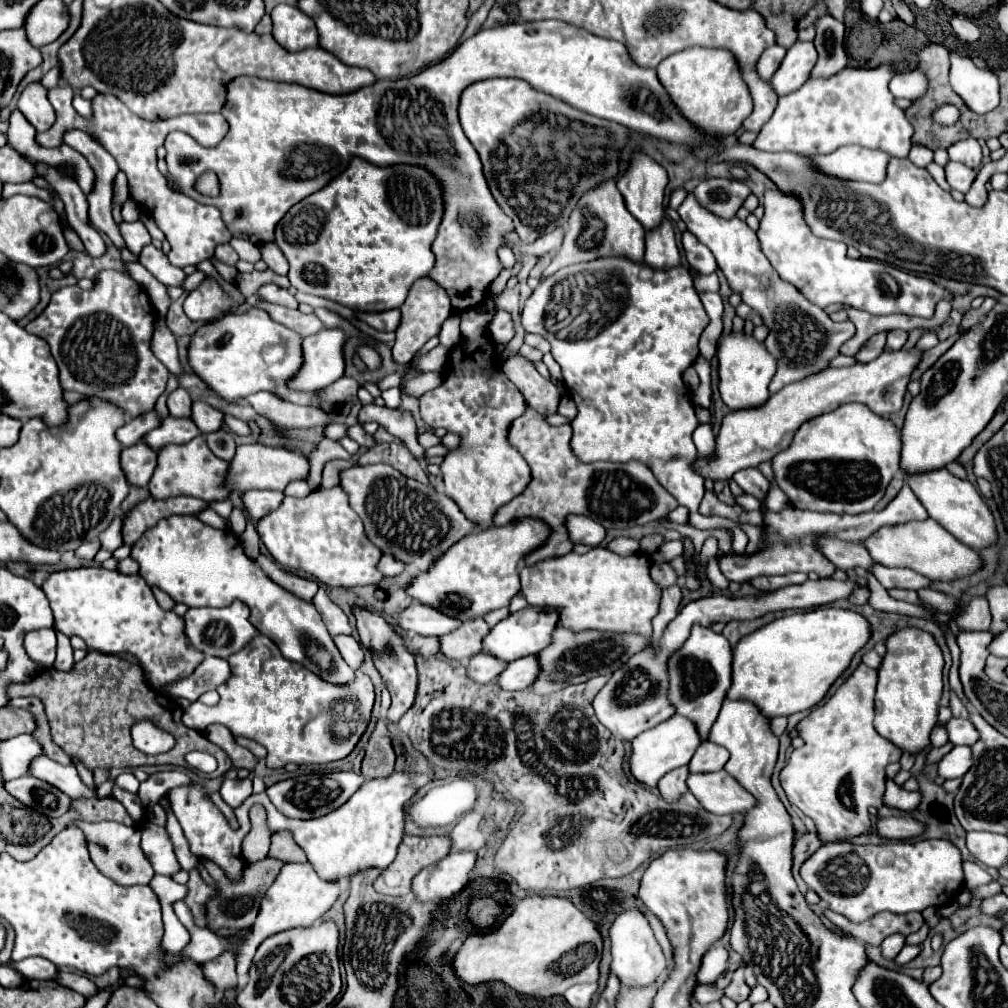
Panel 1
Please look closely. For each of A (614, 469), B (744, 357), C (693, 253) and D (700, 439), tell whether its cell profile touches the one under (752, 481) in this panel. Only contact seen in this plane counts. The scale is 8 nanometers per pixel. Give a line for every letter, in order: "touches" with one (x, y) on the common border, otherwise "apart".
A: apart
B: apart
C: apart
D: apart

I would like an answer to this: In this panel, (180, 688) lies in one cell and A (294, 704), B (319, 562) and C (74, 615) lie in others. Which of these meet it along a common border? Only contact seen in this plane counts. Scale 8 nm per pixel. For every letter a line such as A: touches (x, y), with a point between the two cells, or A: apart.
A: touches (229, 676)
B: apart
C: touches (184, 676)

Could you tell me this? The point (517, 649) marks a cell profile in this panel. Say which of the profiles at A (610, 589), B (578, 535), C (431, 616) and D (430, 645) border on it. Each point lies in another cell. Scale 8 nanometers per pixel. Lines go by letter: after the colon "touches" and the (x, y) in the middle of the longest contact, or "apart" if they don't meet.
A: touches (549, 607)
B: apart
C: apart
D: apart

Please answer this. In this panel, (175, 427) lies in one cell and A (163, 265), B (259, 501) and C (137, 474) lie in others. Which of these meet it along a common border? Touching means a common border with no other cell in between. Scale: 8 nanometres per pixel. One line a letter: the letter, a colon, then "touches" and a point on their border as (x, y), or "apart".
A: apart
B: apart
C: touches (149, 446)

